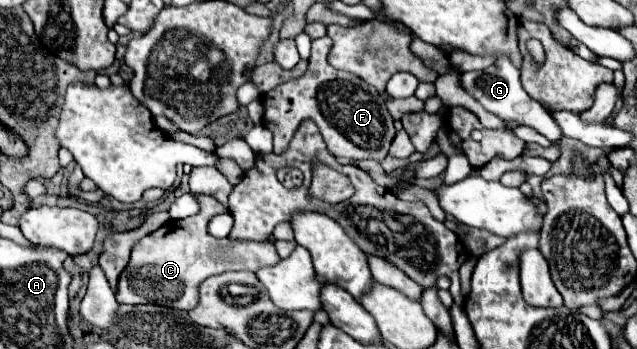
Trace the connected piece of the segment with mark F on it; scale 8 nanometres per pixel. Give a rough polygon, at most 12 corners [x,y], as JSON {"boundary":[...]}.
{"boundary":[[327,64],[261,94],[273,152],[313,120],[335,158],[381,162],[395,136],[373,86]]}

